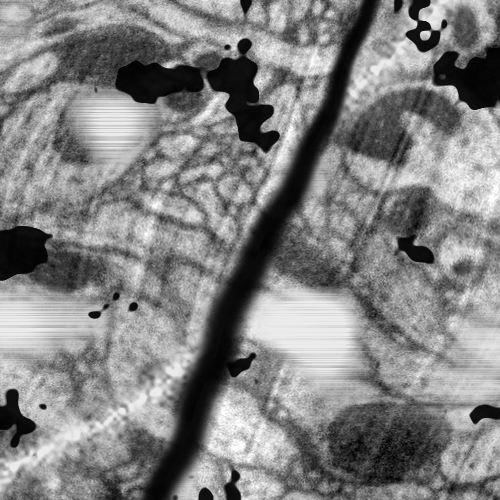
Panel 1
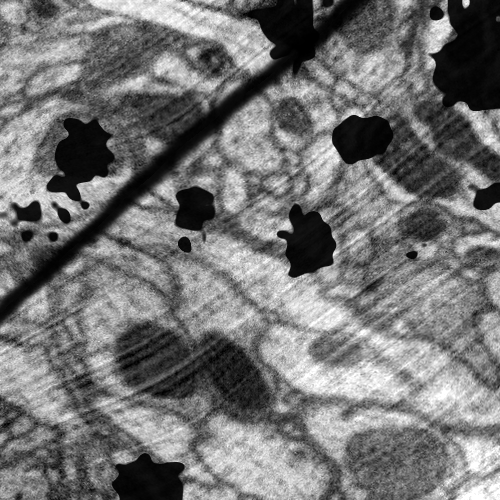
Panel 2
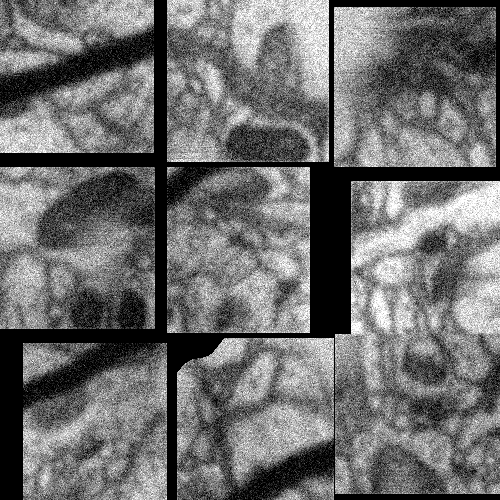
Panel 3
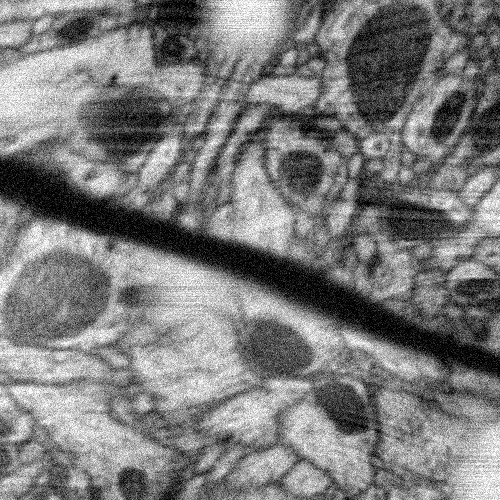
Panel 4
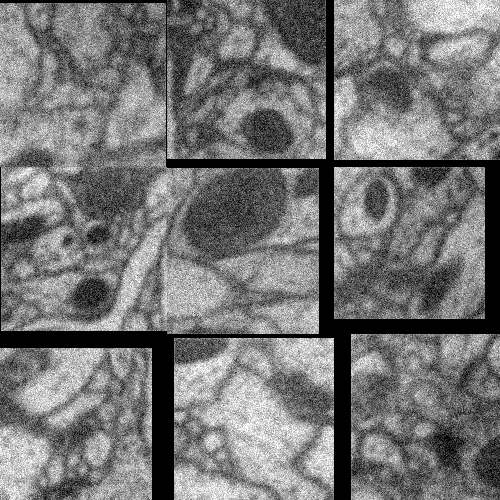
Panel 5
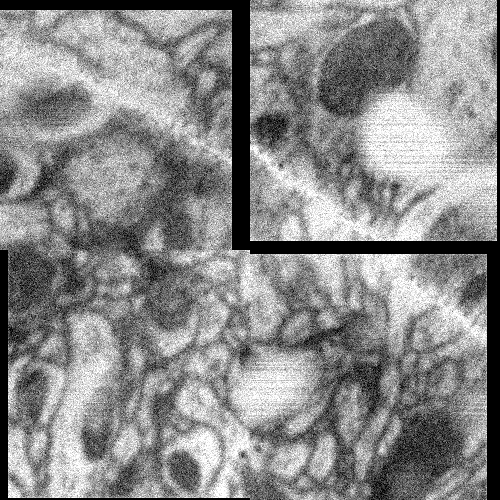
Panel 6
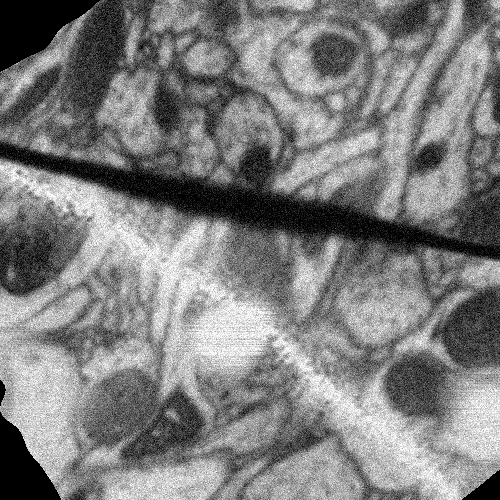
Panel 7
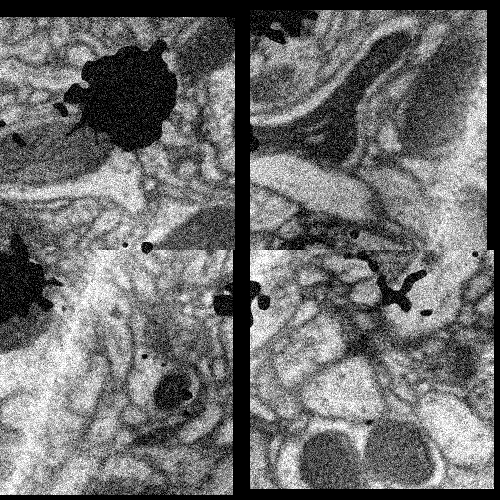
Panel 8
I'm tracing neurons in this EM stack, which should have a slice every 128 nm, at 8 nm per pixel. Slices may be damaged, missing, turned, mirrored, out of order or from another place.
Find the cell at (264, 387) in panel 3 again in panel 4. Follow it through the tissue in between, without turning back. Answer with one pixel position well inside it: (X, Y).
(304, 479)

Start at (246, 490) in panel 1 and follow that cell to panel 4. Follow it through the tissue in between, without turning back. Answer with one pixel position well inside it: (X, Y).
(273, 463)

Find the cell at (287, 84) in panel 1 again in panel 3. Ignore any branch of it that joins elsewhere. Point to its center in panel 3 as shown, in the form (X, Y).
(428, 155)

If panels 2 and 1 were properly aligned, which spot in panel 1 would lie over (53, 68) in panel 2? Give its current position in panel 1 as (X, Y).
(50, 66)

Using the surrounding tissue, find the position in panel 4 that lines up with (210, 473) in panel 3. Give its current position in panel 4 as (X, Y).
(382, 450)

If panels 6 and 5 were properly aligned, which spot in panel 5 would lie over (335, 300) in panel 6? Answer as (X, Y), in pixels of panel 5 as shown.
(8, 22)

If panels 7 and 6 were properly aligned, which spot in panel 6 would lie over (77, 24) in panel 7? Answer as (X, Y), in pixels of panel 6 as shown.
(438, 486)

